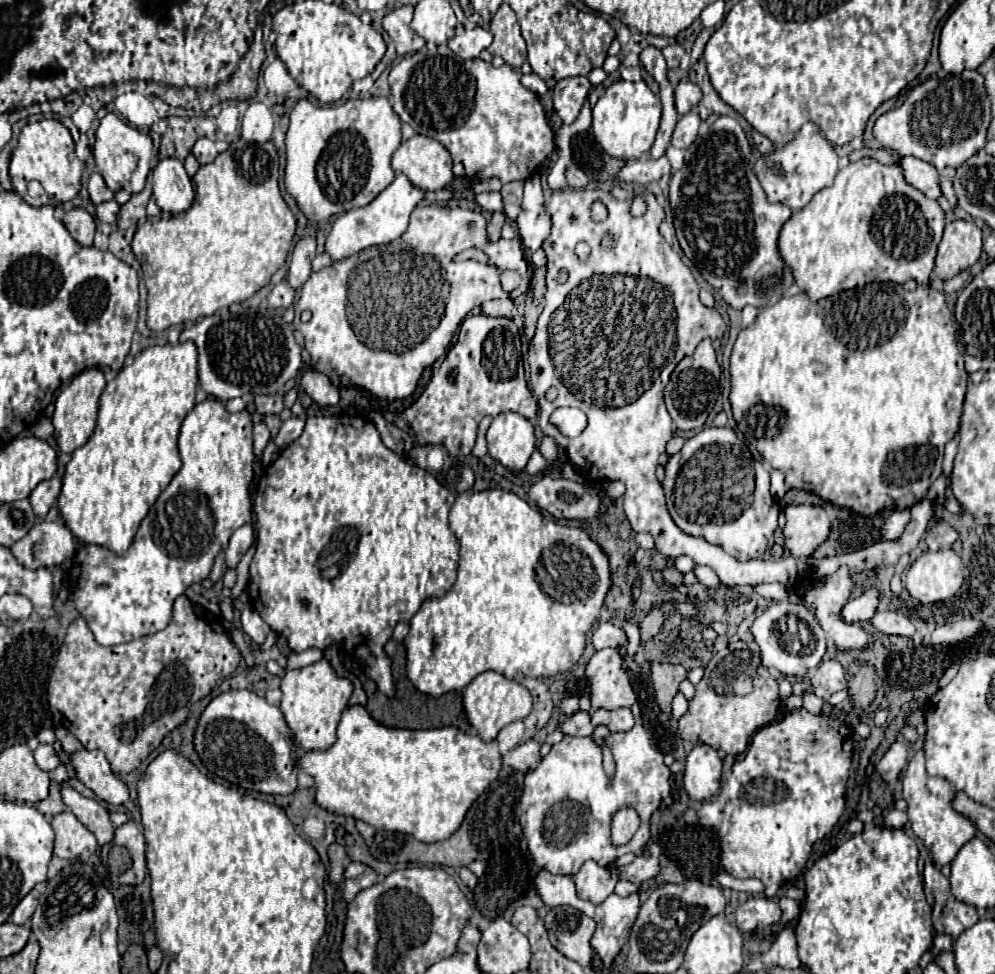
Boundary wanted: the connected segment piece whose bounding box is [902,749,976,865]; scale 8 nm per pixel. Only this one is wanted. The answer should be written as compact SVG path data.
M924 749L914 751L912 759L908 761L906 775L902 779L904 781L904 799L908 803L908 819L912 823L914 835L918 839L922 839L922 843L928 847L932 859L938 865L948 865L956 857L960 847L976 835L976 827L972 825L972 821L968 817L964 817L952 809L952 803L950 803L954 797L952 785L942 777L930 777L926 773L924 765L926 765Z

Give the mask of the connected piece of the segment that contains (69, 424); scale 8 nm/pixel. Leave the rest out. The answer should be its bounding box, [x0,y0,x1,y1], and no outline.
[52,369,106,453]

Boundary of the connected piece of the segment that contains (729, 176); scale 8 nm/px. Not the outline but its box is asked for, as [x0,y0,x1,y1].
[670,117,794,309]

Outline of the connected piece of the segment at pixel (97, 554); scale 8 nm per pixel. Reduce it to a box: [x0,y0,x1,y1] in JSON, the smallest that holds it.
[68,397,254,645]

